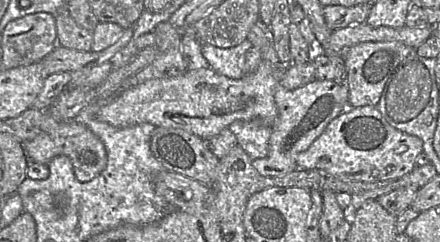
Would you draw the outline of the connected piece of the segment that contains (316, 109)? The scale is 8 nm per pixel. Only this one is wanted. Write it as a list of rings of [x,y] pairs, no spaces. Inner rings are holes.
[[[315,79],[295,90],[287,90],[279,83],[274,100],[278,114],[272,125],[269,152],[266,157],[252,161],[252,166],[263,176],[282,176],[297,169],[298,154],[307,150],[326,126],[349,108],[347,85],[335,80]]]

